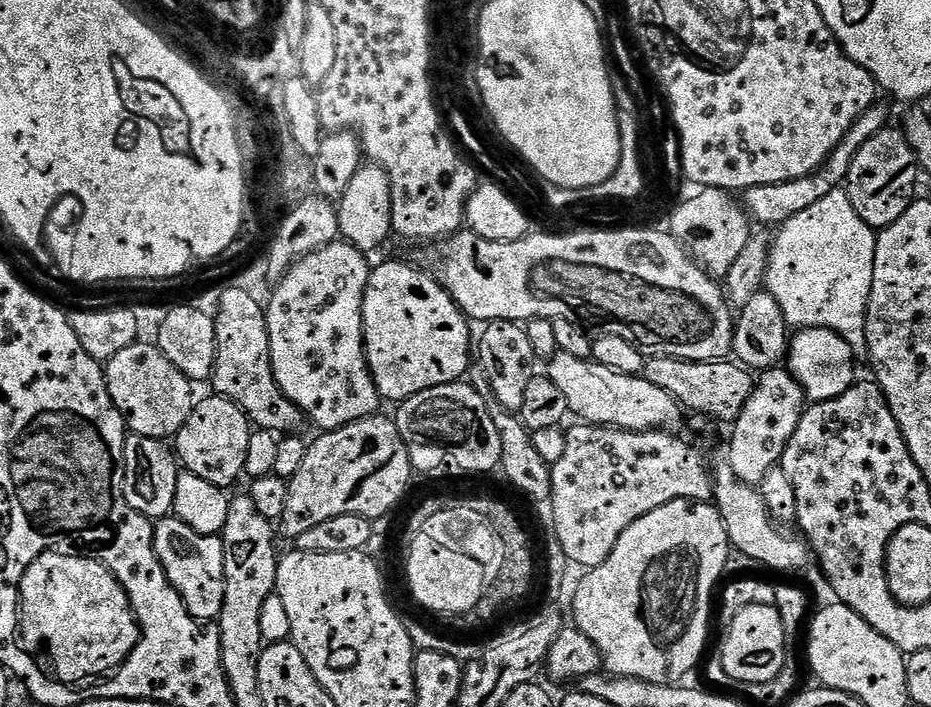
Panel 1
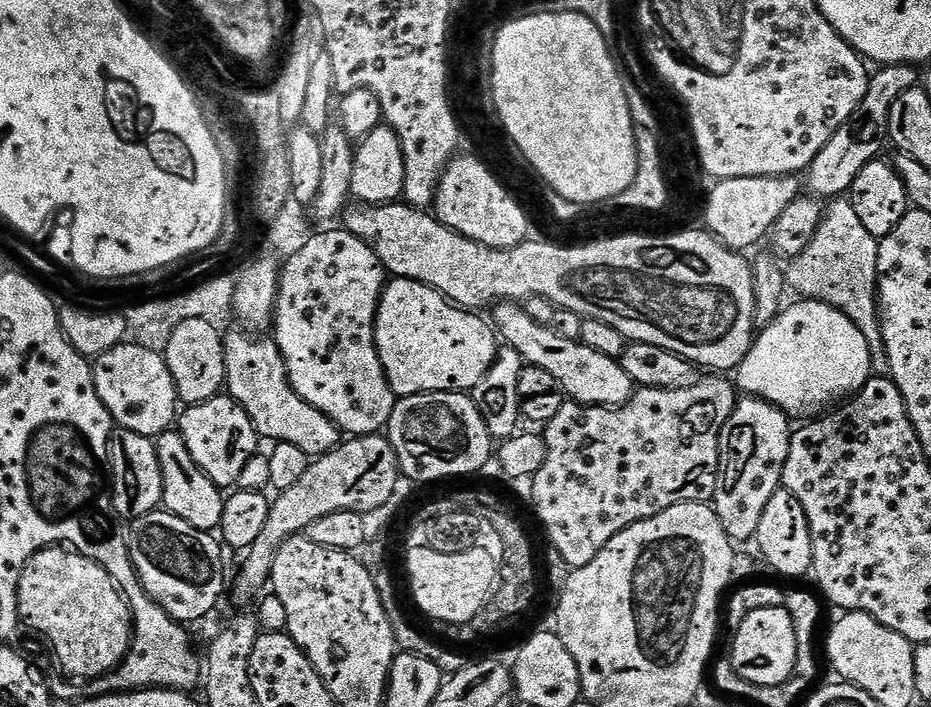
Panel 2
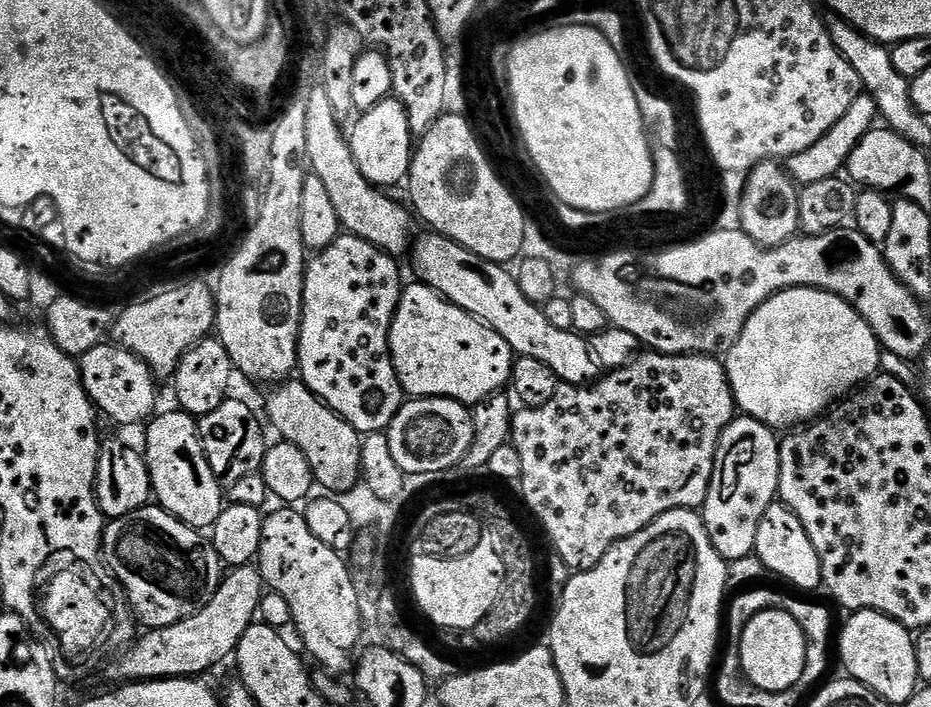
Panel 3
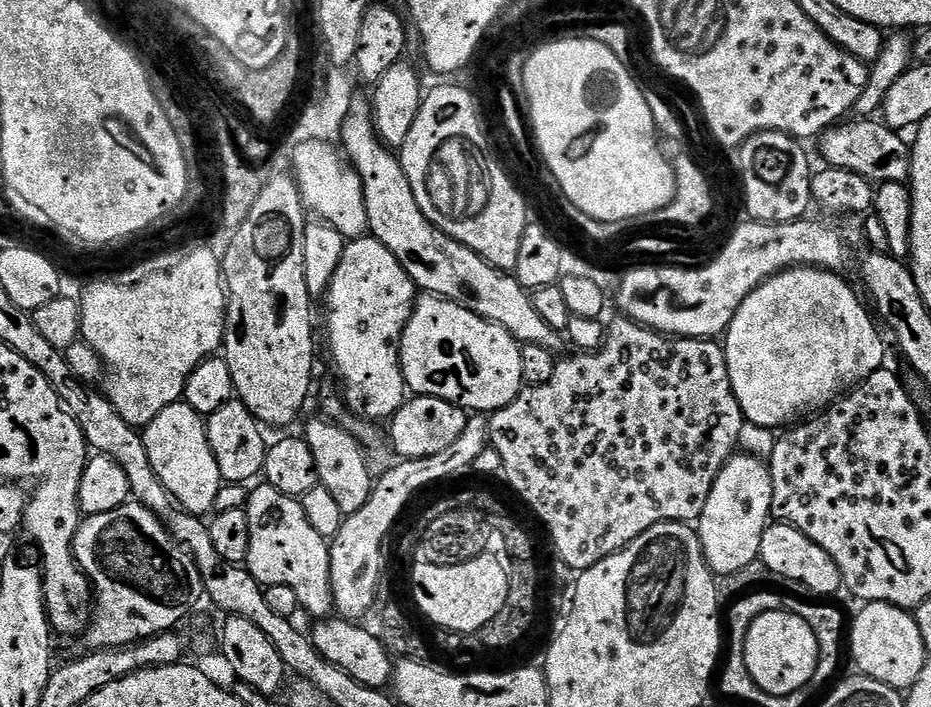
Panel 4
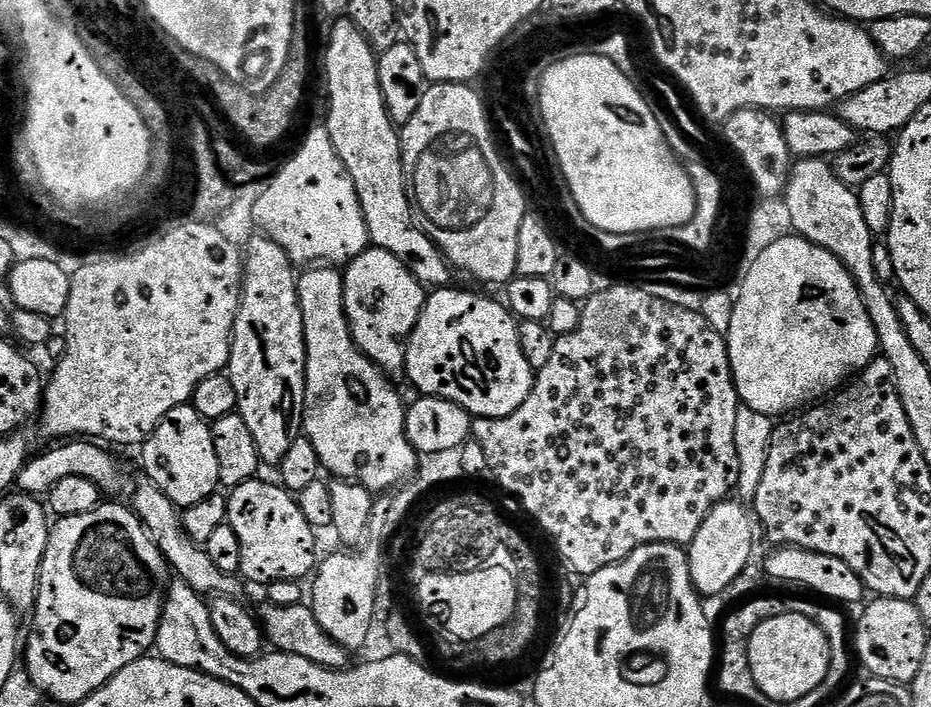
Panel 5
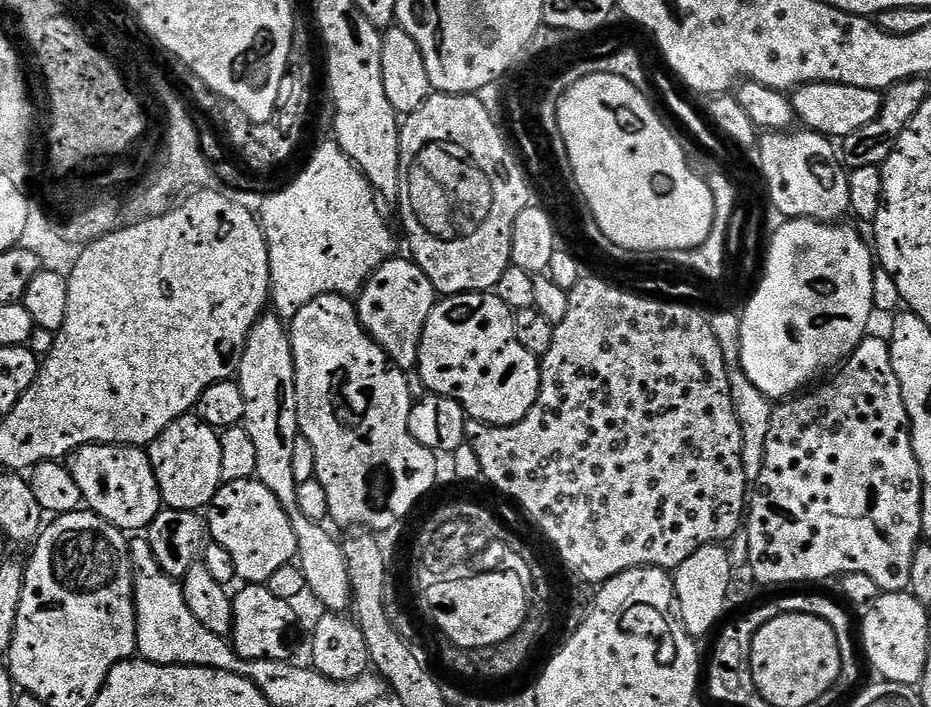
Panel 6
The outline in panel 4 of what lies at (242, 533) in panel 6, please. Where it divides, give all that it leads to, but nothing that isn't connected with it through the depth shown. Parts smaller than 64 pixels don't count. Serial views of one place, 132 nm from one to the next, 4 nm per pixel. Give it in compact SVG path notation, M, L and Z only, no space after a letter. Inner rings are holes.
M267 482L257 483L249 491L246 511L248 513L248 521L250 522L250 550L248 551L248 558L246 567L248 573L255 578L261 586L290 586L290 590L294 590L294 594L298 594L298 602L301 609L306 613L309 612L312 616L320 616L316 618L328 618L333 615L334 605L332 603L332 582L330 580L330 544L329 541L322 538L322 534L318 534L318 530L314 530L314 526L310 526L310 521L306 519L306 510L302 510L299 499L294 496L287 496L278 490L274 490L274 486L270 486Z

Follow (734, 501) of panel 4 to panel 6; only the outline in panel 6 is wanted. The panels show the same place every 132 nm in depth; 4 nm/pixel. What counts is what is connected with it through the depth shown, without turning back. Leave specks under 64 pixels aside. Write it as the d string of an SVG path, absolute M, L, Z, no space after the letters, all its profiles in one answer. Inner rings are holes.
M707 544L694 550L694 554L686 558L686 562L682 562L680 568L675 569L676 602L680 620L684 623L684 629L691 636L703 638L712 627L715 629L725 619L723 618L724 608L729 607L727 591L734 579L734 571L727 556L727 547Z

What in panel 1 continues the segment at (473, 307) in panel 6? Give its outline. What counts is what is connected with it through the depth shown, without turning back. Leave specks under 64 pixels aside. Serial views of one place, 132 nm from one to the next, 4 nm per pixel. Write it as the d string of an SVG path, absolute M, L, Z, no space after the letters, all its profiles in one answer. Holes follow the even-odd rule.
M380 264L369 271L362 306L364 352L368 356L372 380L385 401L403 402L422 390L463 381L468 359L471 356L473 359L474 332L472 336L471 330L468 329L468 317L452 301L452 296L440 285L439 279L429 276L408 264Z

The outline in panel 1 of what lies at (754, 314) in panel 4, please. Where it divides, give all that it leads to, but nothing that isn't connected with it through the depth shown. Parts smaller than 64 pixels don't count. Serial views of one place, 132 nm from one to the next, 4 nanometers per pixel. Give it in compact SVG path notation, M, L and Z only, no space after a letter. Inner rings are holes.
M802 328L791 337L786 357L786 367L801 386L804 387L804 395L809 401L819 402L838 398L847 388L857 383L857 361L852 355L852 347L841 336L829 328Z

